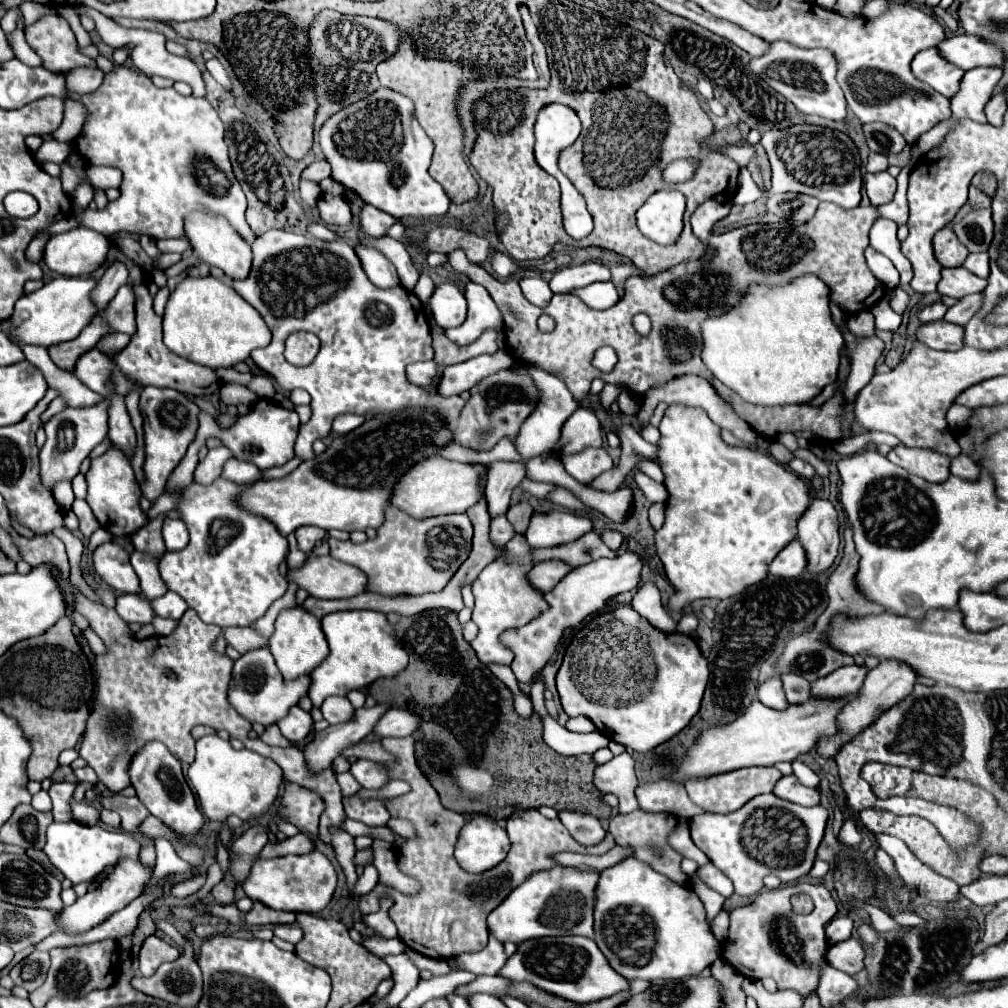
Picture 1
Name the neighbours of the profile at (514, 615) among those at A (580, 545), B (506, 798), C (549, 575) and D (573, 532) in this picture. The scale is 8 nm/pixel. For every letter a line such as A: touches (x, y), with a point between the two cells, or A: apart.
A: touches (531, 556)
B: touches (476, 655)
C: touches (531, 584)
D: touches (527, 541)

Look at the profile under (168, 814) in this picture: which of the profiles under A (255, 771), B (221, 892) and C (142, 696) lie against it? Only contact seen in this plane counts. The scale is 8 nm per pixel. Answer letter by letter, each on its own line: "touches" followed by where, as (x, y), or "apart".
A: touches (195, 798)
B: apart
C: touches (143, 747)

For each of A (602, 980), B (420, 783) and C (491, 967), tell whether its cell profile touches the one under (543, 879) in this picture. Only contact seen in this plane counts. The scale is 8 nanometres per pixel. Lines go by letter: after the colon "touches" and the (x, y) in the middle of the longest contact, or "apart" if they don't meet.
A: touches (556, 936)
B: touches (511, 892)
C: touches (496, 939)

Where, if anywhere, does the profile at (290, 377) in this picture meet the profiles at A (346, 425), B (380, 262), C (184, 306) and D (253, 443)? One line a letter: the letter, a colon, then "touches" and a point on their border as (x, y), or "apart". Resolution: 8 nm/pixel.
A: touches (344, 413)
B: touches (367, 274)
C: touches (259, 315)
D: touches (296, 439)

